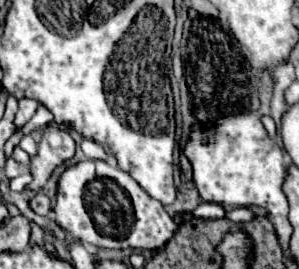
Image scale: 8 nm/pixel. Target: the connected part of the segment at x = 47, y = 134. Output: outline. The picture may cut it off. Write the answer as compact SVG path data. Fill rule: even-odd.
M55 124L47 126L39 142L39 152L37 156L31 158L31 164L29 164L33 182L27 188L39 192L49 180L49 176L55 172L55 168L65 164L73 156L75 156L75 142L69 136L69 132Z

